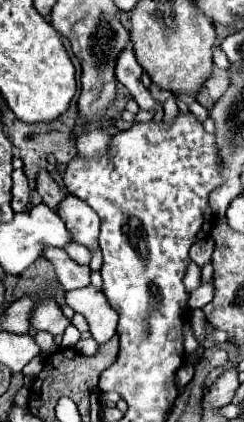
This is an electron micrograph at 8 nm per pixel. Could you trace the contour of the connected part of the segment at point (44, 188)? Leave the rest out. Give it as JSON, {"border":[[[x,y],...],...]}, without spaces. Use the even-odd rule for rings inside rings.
{"border":[[[38,171],[38,185],[36,185],[38,193],[42,195],[42,201],[52,209],[52,211],[58,211],[58,205],[60,201],[66,197],[62,195],[58,183],[50,177],[48,171]]]}

